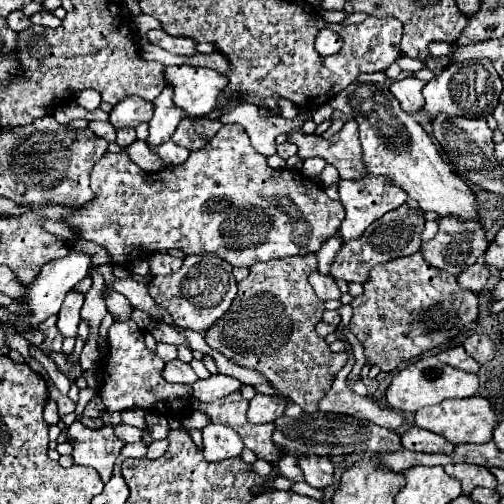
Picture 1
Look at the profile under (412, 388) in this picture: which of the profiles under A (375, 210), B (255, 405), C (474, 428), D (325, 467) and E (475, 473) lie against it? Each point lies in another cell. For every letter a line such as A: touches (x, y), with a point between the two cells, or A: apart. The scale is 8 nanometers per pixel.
A: apart
B: apart
C: touches (442, 400)
D: apart
E: apart

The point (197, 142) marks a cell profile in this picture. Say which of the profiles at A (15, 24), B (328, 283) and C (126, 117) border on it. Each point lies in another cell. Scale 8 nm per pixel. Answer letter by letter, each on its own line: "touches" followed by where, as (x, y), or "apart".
A: apart
B: apart
C: apart

